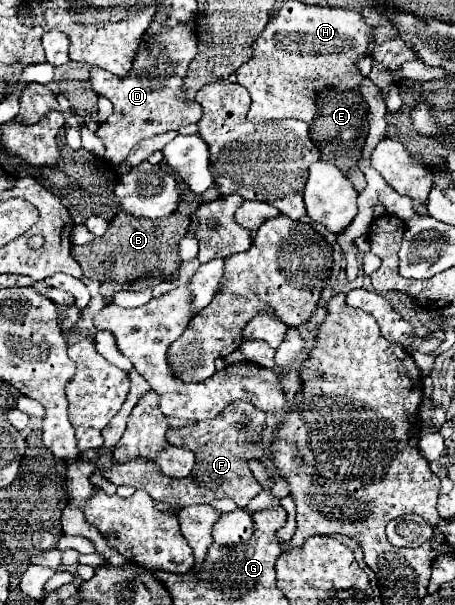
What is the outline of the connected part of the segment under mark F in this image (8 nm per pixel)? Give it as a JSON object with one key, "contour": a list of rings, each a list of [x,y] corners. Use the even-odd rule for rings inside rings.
{"contour":[[[245,401],[231,403],[219,417],[209,421],[197,421],[183,429],[171,429],[167,441],[177,447],[187,447],[195,453],[195,471],[183,479],[167,477],[159,473],[159,467],[146,458],[137,458],[125,465],[115,465],[111,469],[101,469],[103,476],[115,485],[131,485],[136,490],[147,491],[155,501],[167,503],[173,507],[173,513],[179,513],[187,505],[211,503],[215,499],[233,499],[239,507],[245,507],[259,491],[259,483],[253,481],[249,469],[251,459],[263,457],[263,431],[265,415],[261,409]]]}

